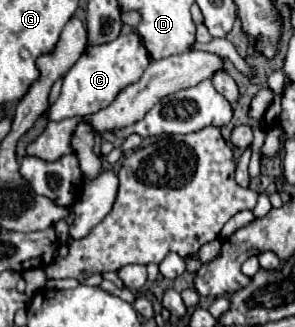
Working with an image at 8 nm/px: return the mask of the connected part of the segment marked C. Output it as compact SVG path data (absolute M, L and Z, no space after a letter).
M124 34L110 44L86 48L82 58L66 72L62 92L58 100L50 106L48 118L58 122L72 116L88 116L106 108L116 98L116 94L126 88L126 84L132 84L142 76L148 62L150 54L138 34Z

